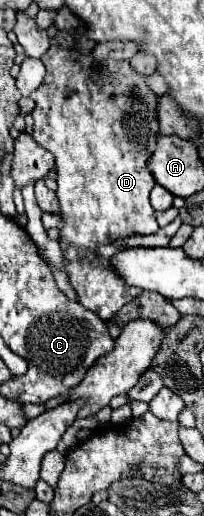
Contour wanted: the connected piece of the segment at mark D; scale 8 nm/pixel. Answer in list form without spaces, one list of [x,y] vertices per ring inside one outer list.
[[[58,32],[50,40],[50,48],[40,60],[46,66],[46,76],[40,88],[30,94],[30,98],[36,102],[32,112],[32,136],[40,146],[56,156],[56,194],[60,200],[60,214],[64,218],[64,226],[60,228],[60,242],[64,248],[96,248],[100,244],[110,244],[132,234],[156,234],[160,226],[148,200],[148,194],[156,182],[148,168],[148,154],[156,150],[158,142],[158,94],[148,88],[148,76],[138,74],[128,60],[114,58],[104,62],[112,64],[112,76],[96,74],[94,56],[80,54],[76,50],[76,40],[68,32]]]

